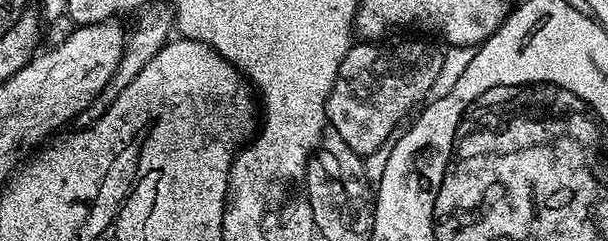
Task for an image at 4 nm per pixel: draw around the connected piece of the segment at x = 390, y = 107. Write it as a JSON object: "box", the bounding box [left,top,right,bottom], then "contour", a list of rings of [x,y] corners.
{"box":[326,41,443,158],"contour":[[[402,41],[399,45],[385,45],[351,44],[348,55],[344,55],[336,71],[332,91],[326,100],[326,119],[329,128],[334,129],[336,135],[340,135],[340,139],[344,139],[344,143],[348,143],[348,147],[352,147],[352,151],[356,151],[363,158],[389,142],[395,136],[394,128],[401,123],[402,116],[409,109],[417,110],[426,101],[428,91],[431,90],[432,83],[441,69],[443,50],[429,45],[426,41]]]}

